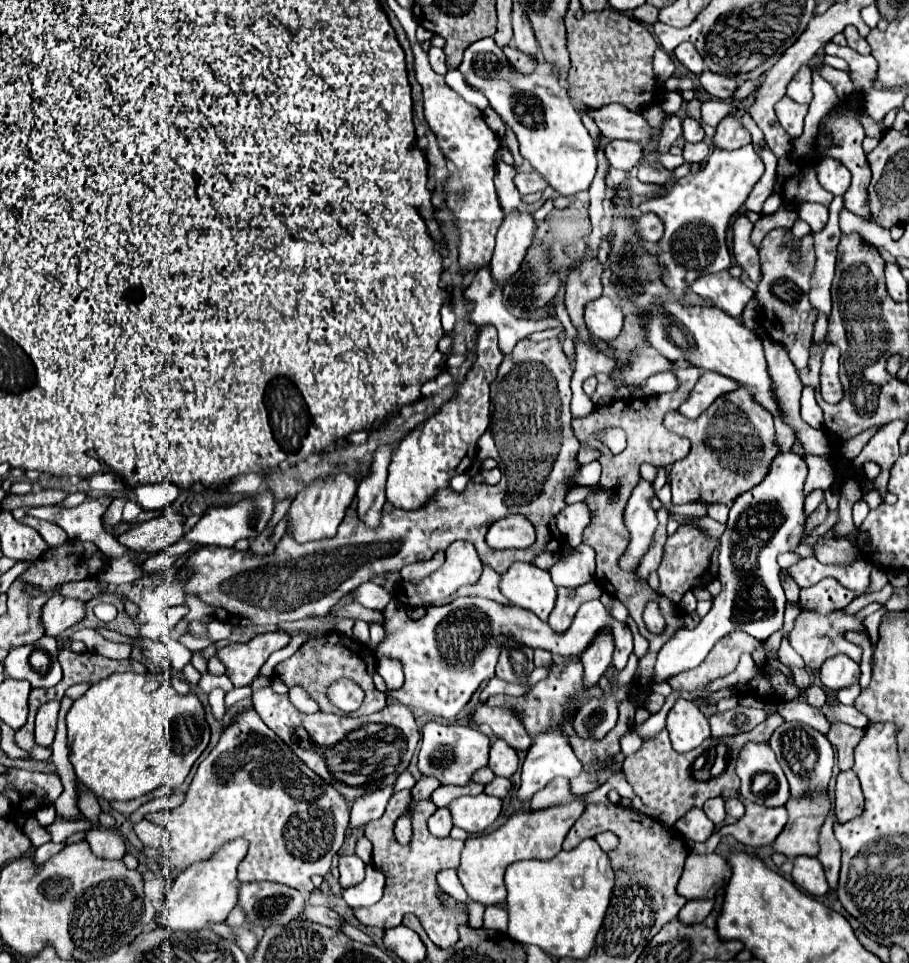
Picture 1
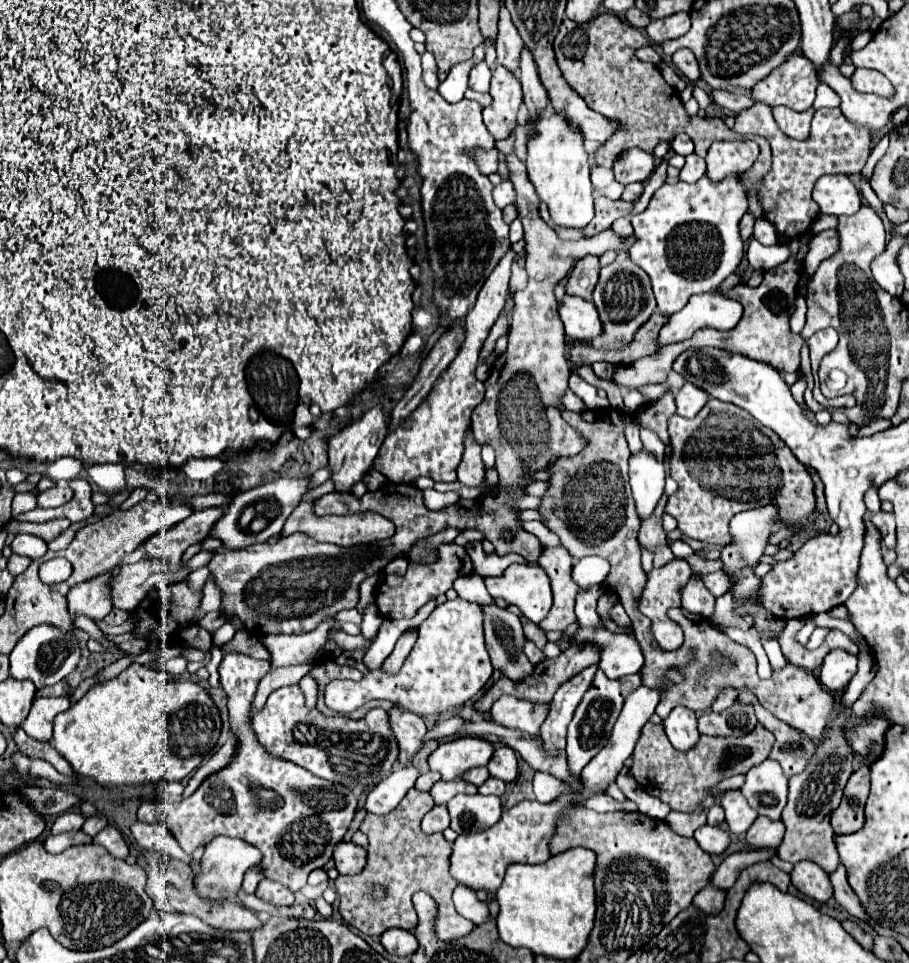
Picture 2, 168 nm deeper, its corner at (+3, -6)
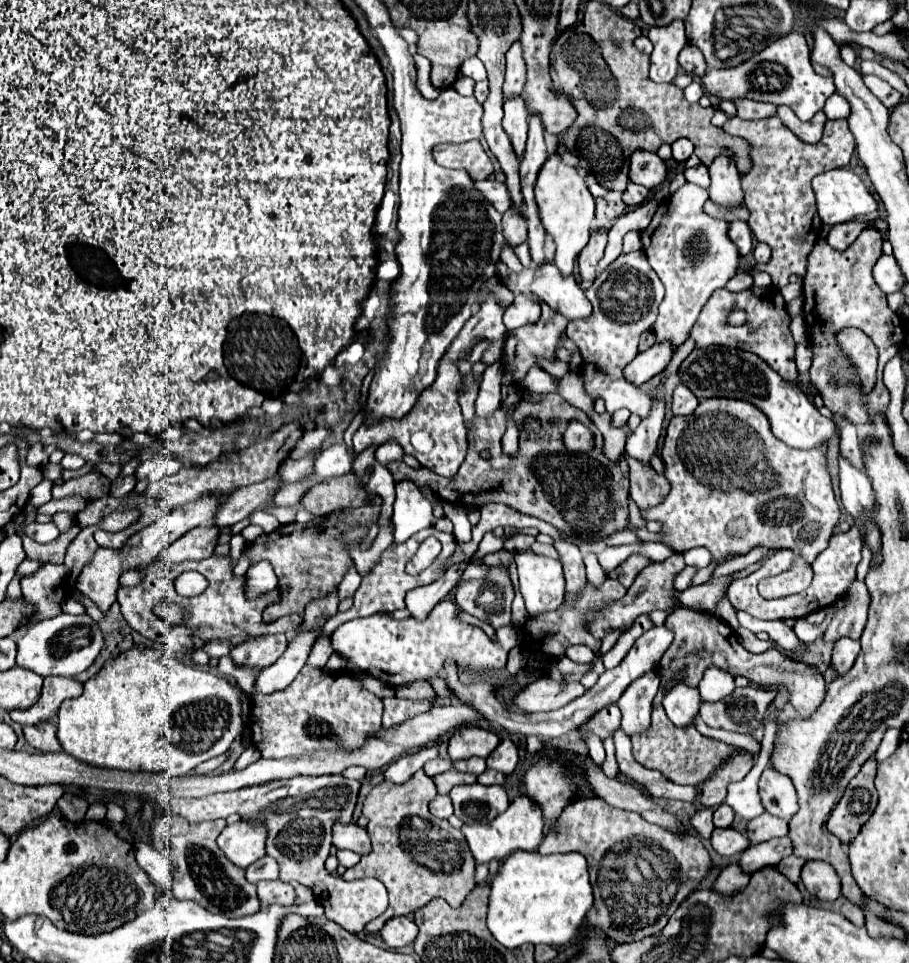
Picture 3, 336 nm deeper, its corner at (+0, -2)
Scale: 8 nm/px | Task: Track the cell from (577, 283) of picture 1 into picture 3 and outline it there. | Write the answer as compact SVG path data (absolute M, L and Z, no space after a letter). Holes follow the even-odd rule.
M592 233L588 245L578 255L578 269L584 289L588 289L596 279L596 265L602 259L604 247L606 247L606 233Z

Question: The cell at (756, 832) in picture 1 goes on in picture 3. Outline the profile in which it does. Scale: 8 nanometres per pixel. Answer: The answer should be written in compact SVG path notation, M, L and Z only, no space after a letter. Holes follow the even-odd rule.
M762 813L760 817L748 823L750 843L760 843L774 837L784 837L784 835L788 835L788 821L780 817L772 817L770 813Z

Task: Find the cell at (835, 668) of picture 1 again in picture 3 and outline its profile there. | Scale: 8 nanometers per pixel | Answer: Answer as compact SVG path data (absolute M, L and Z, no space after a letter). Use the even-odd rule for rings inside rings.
M852 639L836 641L834 651L832 651L832 669L838 675L844 675L854 665L858 651L860 651L860 643L858 641L852 641Z

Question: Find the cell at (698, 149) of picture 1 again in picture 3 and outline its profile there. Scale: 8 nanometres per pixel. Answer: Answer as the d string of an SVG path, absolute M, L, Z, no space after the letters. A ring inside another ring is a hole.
M704 163L696 165L696 167L690 167L690 169L684 169L684 175L686 175L686 181L690 183L696 183L700 187L708 187L710 185L710 179L708 179L708 169Z

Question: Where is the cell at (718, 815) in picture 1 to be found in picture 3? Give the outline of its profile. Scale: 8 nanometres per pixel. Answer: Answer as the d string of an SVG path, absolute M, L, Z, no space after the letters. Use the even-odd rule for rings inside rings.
M722 803L720 807L714 809L714 825L716 827L730 827L732 819L734 819L734 811L726 803Z

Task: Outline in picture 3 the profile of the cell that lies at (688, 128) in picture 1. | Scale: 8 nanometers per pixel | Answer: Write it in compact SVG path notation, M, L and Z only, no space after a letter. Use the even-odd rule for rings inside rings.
M678 139L672 143L672 155L680 163L684 163L692 155L692 151L694 151L694 145L690 139Z

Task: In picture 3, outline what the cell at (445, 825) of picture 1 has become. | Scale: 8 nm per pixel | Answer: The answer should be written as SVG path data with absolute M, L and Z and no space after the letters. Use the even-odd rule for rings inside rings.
M436 795L436 799L432 799L432 803L430 803L430 813L438 819L448 819L454 813L450 797L448 795Z

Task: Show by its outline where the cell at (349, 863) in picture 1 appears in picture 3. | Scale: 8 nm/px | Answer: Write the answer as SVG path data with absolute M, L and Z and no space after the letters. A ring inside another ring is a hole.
M356 823L336 825L334 827L334 841L332 843L336 845L336 849L348 849L348 851L354 851L354 853L358 853L362 857L372 851L366 829L358 827Z

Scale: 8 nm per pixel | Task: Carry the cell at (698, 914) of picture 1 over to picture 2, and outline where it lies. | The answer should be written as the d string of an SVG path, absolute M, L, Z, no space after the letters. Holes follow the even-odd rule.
M707 885L707 887L703 887L697 895L695 895L695 899L693 899L693 905L697 903L697 907L701 909L701 911L707 911L707 913L711 913L711 915L715 915L717 911L721 911L721 907L723 907L723 903L725 903L725 889L719 889L719 887L715 887L715 885Z

